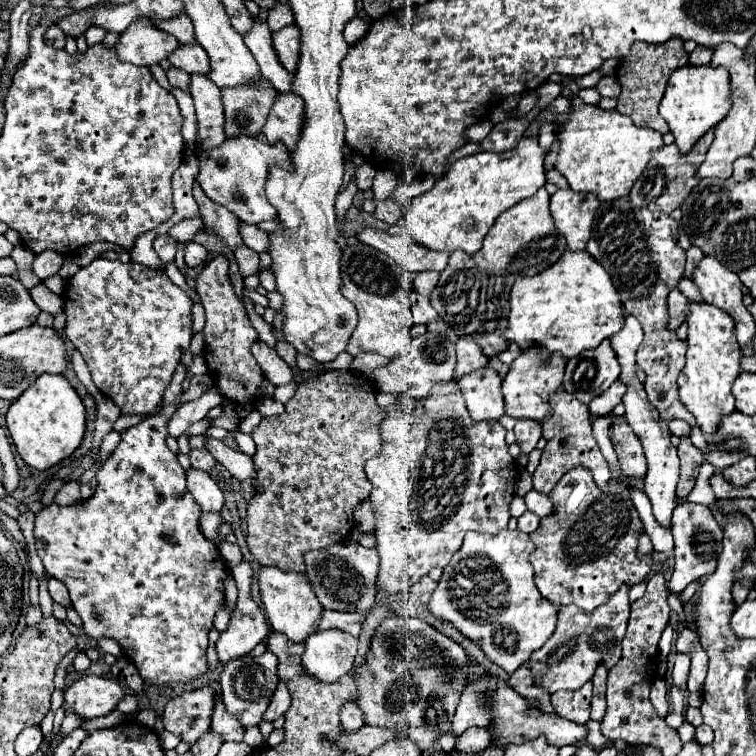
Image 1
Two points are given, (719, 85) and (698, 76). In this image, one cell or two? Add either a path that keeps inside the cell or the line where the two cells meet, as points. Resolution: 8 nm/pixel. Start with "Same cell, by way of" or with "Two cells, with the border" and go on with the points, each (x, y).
Same cell, by way of (701, 71)

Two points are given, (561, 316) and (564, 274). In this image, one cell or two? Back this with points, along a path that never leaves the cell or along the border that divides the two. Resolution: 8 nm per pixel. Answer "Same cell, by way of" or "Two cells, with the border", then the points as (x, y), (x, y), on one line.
Same cell, by way of (566, 295)

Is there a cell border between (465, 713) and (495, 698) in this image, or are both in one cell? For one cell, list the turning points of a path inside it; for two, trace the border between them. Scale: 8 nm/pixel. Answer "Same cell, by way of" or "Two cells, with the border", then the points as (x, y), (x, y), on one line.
Two cells, with the border (488, 710), (484, 709), (482, 706), (479, 706), (479, 692), (482, 692), (483, 690), (485, 690), (485, 688), (494, 688), (497, 685), (497, 679)

